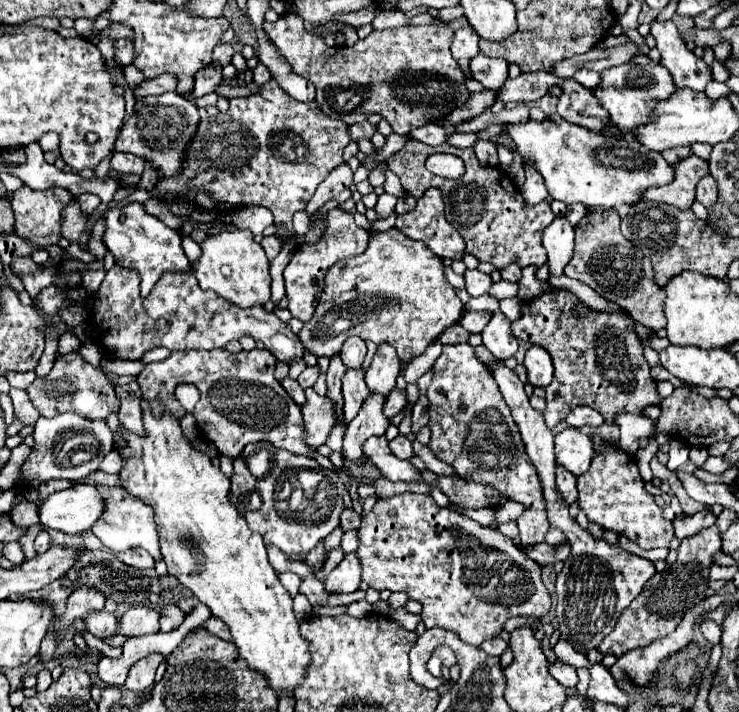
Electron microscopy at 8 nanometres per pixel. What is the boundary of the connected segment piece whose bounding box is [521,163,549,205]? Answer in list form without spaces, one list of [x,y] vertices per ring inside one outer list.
[[[525,163],[525,177],[527,179],[525,179],[525,187],[523,187],[521,195],[529,205],[535,205],[549,197],[547,189],[543,185],[543,179],[541,179],[541,175],[537,175],[537,169],[533,167],[533,163]]]

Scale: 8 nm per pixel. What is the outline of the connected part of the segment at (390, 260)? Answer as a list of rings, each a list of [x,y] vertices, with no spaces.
[[[391,227],[389,231],[373,231],[369,239],[369,247],[365,253],[357,257],[343,259],[341,263],[335,263],[327,277],[325,277],[325,291],[317,303],[315,315],[299,333],[299,339],[303,347],[317,357],[325,355],[331,357],[333,353],[341,351],[341,345],[347,337],[359,335],[365,341],[373,341],[375,345],[389,343],[397,349],[397,355],[401,363],[411,363],[415,357],[423,355],[425,349],[439,339],[449,327],[459,323],[463,315],[463,303],[457,297],[451,283],[445,279],[443,263],[425,243],[417,243],[415,239],[409,239],[405,233],[397,231],[397,227]]]

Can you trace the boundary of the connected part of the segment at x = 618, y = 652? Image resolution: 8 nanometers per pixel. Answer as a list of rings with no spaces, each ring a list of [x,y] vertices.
[[[715,525],[699,531],[693,537],[683,539],[681,547],[679,547],[677,561],[671,567],[667,567],[665,571],[655,573],[645,583],[643,591],[621,613],[615,629],[601,641],[597,651],[601,651],[603,655],[621,657],[631,649],[647,647],[649,643],[653,643],[657,639],[663,639],[665,635],[673,633],[677,629],[677,625],[681,623],[683,615],[707,597],[709,571],[711,571],[713,557],[715,557],[717,551],[721,551],[721,535],[719,535]]]

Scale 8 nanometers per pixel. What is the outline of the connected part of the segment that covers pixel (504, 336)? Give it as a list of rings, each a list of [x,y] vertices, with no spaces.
[[[497,311],[493,313],[489,325],[483,329],[483,345],[497,357],[497,359],[509,359],[517,353],[517,339],[511,333],[511,323],[507,317]]]

